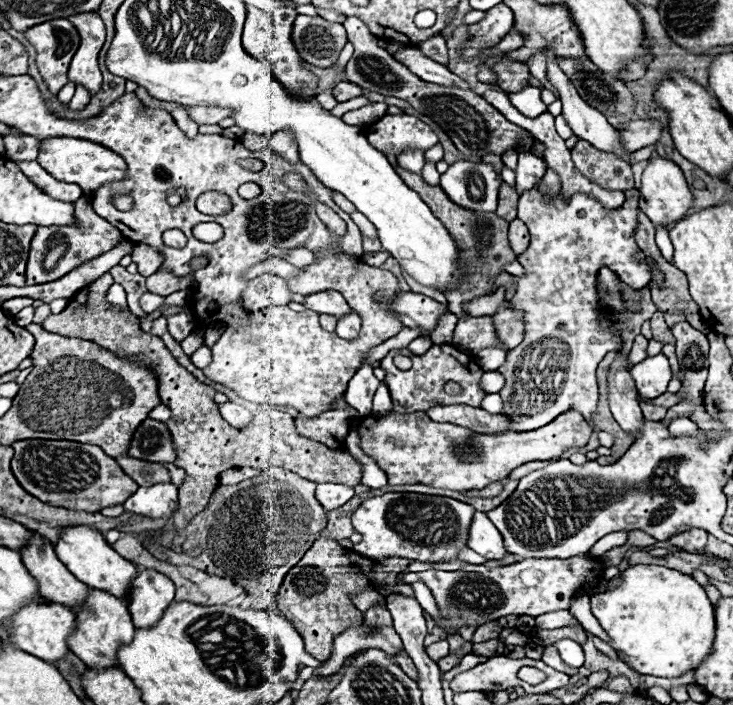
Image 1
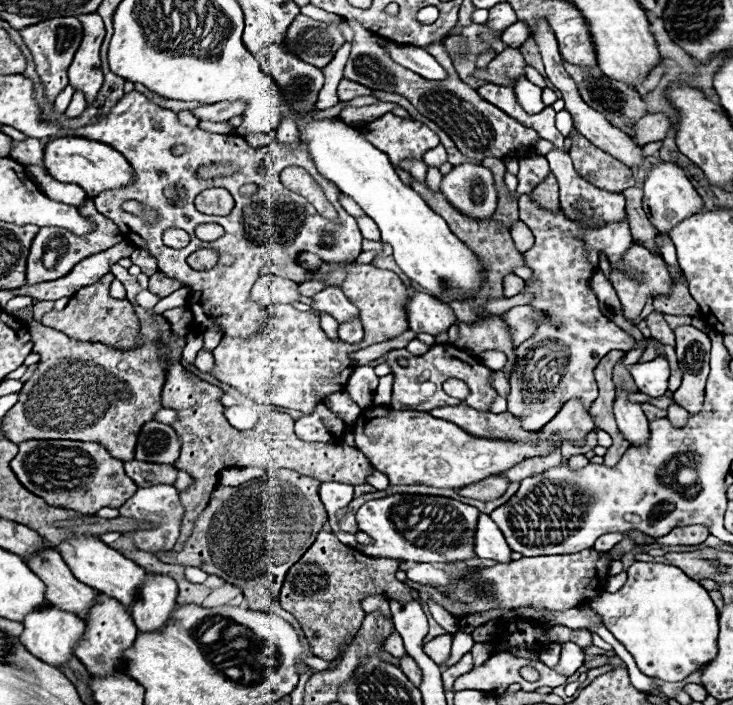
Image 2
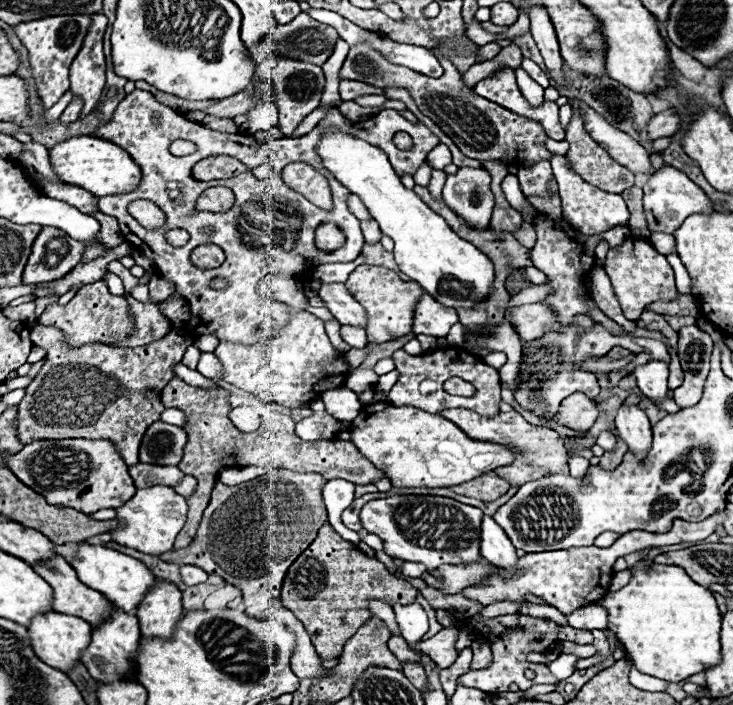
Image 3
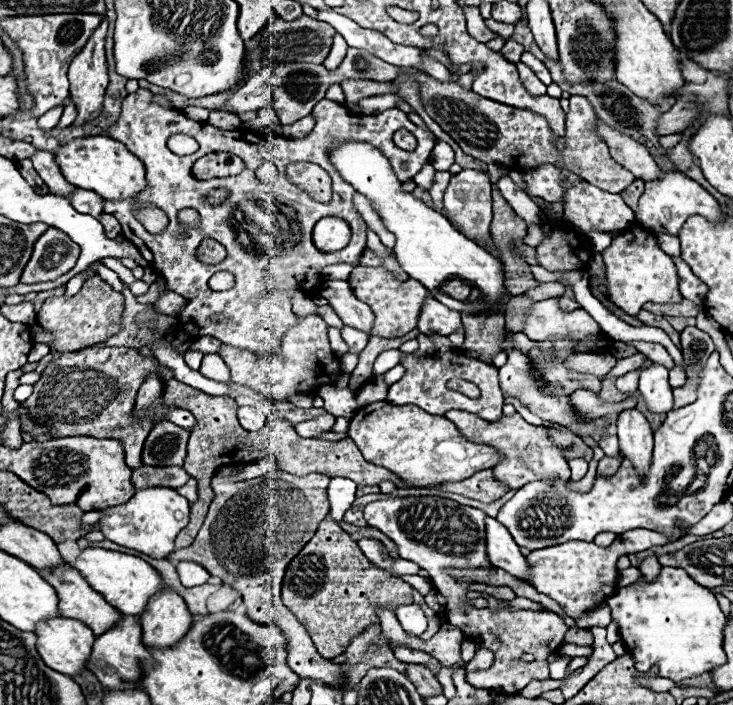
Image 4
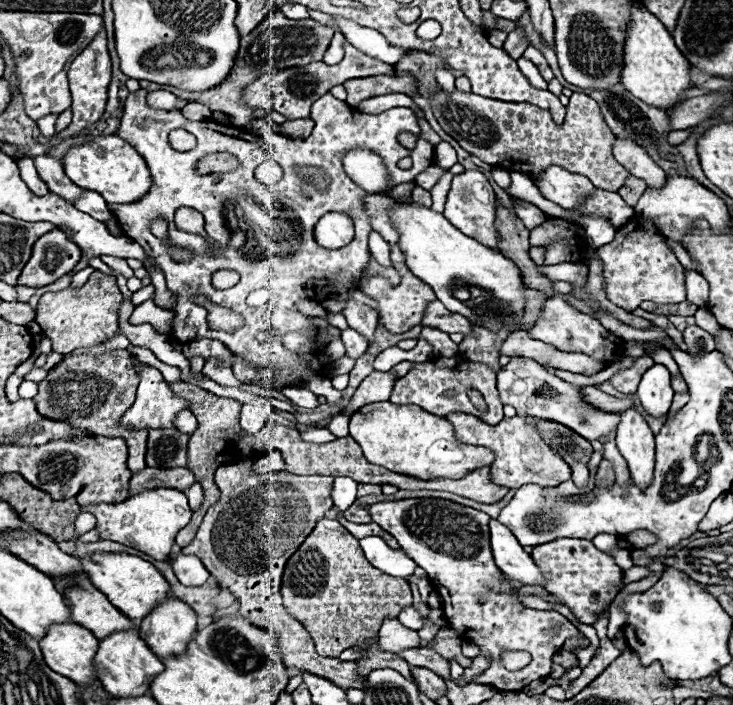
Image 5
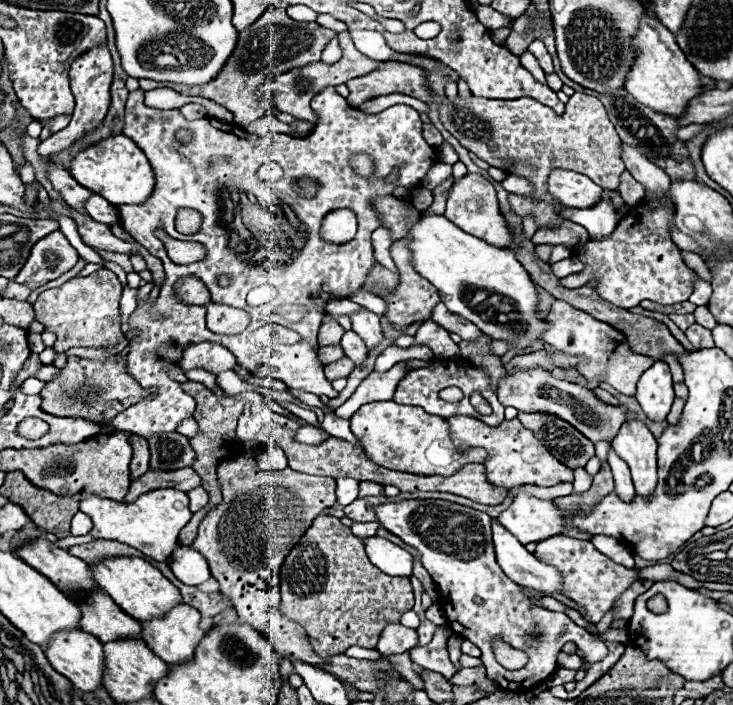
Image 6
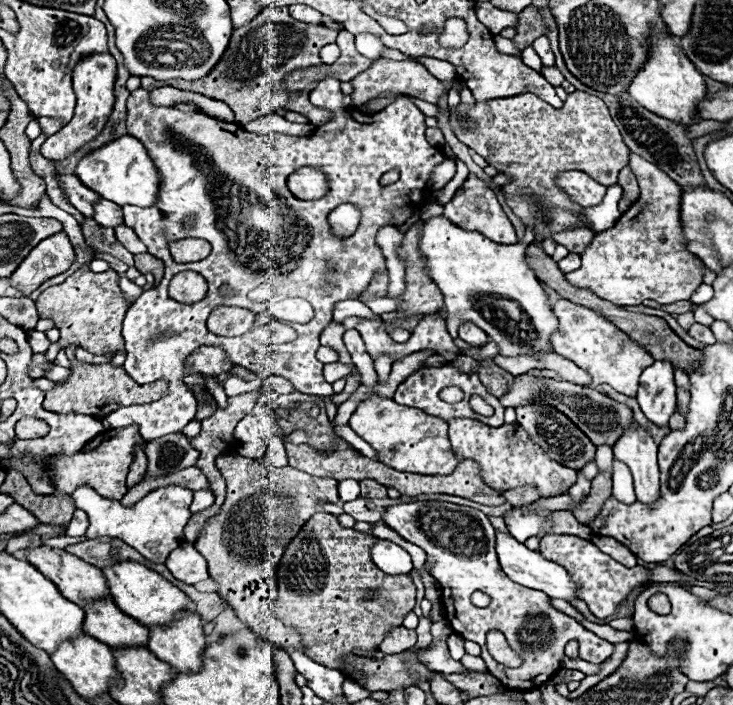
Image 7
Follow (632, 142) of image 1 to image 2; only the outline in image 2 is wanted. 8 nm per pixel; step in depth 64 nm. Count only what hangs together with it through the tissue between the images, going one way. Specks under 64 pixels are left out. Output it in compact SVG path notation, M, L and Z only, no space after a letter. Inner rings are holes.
M648 114L634 126L634 142L644 146L648 142L664 140L668 130L672 128L672 120L666 114Z

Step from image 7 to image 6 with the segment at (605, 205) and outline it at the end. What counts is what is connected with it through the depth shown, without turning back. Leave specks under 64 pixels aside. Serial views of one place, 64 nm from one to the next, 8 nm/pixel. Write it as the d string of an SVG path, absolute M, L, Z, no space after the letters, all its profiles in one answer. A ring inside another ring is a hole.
M610 198L600 200L600 204L594 204L592 208L574 210L574 208L560 208L560 214L564 218L570 218L572 222L584 226L590 234L590 238L606 238L610 236L612 228L616 228L616 210Z

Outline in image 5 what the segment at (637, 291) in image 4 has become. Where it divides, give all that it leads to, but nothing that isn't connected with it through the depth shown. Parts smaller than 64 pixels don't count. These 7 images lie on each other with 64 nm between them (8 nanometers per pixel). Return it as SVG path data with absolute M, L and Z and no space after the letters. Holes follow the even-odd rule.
M634 214L622 228L616 230L616 238L610 244L600 248L590 248L586 262L596 256L602 260L604 270L604 292L608 300L628 312L636 310L644 300L658 304L678 304L686 300L686 274L670 246L666 244L664 234L656 224L644 220L640 214Z

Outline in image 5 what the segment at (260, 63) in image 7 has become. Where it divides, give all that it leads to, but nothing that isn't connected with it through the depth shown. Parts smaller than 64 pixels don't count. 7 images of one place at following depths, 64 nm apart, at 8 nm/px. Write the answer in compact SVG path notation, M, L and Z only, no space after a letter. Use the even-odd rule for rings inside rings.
M276 10L276 12L270 12L264 18L264 22L260 26L256 26L250 34L242 36L240 50L236 54L234 66L232 66L228 78L222 84L218 84L216 88L210 88L208 92L184 92L182 88L159 85L147 80L140 80L139 84L141 88L148 92L160 89L168 90L174 92L178 98L188 98L188 100L206 104L212 110L226 112L234 118L234 126L242 128L248 122L252 122L254 114L256 114L256 110L252 110L252 108L248 108L246 104L240 102L240 96L242 96L244 88L248 84L252 84L254 80L258 80L258 76L262 76L262 74L274 74L278 70L286 70L286 68L292 68L292 66L304 66L304 64L310 64L310 62L320 62L328 44L330 44L330 40L332 40L332 36L334 36L334 28L330 28L330 26L322 26L316 20L288 20L280 10Z

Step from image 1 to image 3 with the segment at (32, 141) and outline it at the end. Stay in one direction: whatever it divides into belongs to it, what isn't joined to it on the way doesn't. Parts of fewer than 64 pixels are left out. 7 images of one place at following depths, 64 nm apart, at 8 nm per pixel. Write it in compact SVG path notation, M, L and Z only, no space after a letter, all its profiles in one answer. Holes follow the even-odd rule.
M28 142L24 144L24 152L20 156L20 162L26 162L30 166L36 168L36 172L40 172L48 182L54 182L54 184L62 184L62 180L58 180L52 164L50 164L50 158L48 158L48 150L38 144L38 142Z

